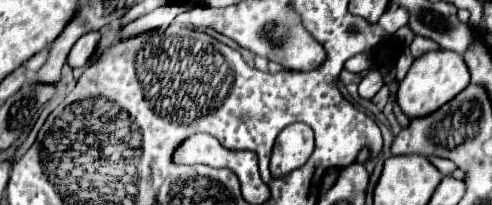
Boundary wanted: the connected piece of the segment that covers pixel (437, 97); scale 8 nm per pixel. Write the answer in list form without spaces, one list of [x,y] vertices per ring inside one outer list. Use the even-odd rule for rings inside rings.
[[[447,49],[427,51],[413,61],[405,79],[399,83],[397,103],[407,117],[421,117],[425,113],[433,113],[443,103],[453,99],[457,93],[461,93],[469,85],[469,81],[471,81],[469,69],[459,53],[453,53]]]

